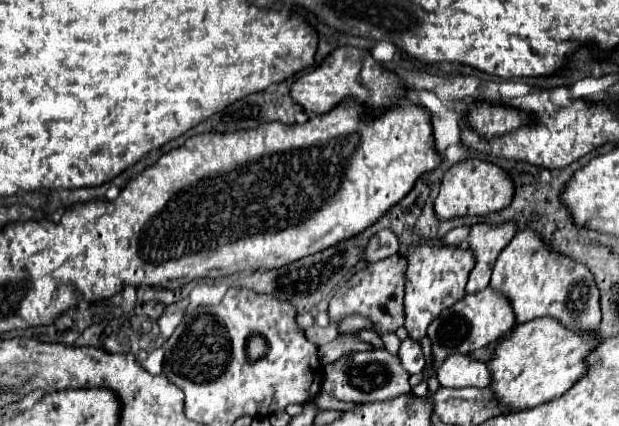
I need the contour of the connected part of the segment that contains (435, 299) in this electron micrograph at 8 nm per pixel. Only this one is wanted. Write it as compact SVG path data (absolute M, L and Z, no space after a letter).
M410 246L406 252L406 330L410 338L420 340L426 336L426 328L438 314L450 308L454 302L460 302L466 296L468 274L474 268L472 250L460 246Z

